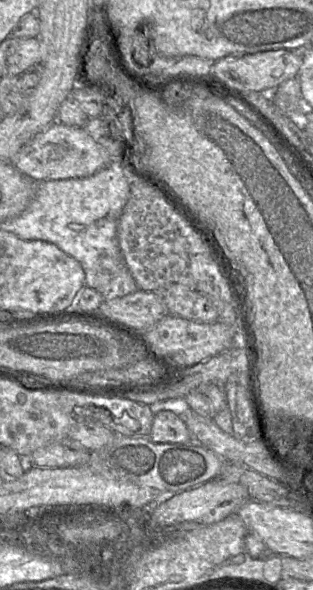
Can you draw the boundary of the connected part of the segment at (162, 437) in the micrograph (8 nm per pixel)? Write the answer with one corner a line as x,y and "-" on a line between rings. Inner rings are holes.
162,410
154,415
149,439
155,443
201,445
192,440
185,422
170,410

